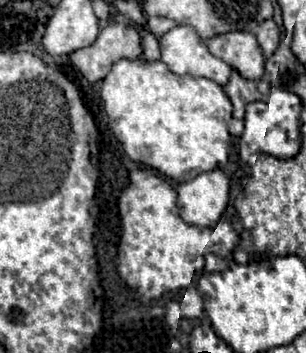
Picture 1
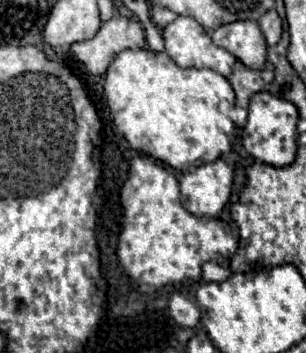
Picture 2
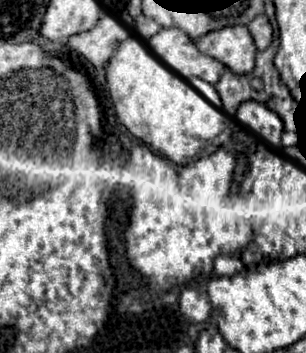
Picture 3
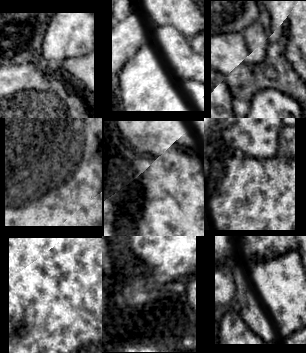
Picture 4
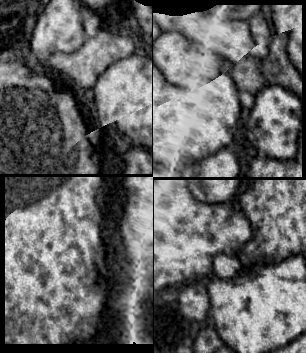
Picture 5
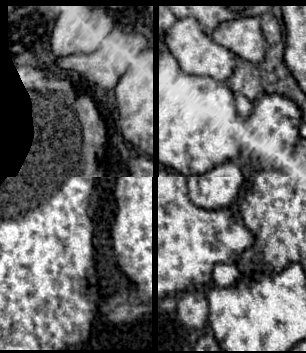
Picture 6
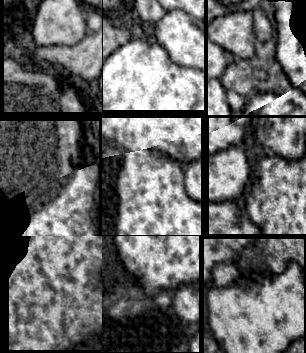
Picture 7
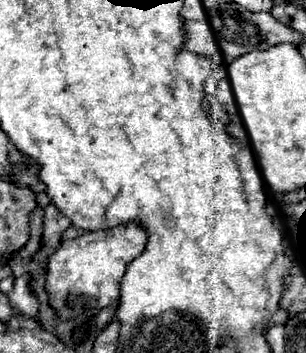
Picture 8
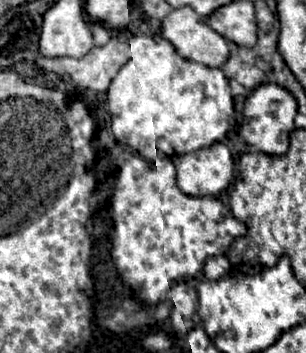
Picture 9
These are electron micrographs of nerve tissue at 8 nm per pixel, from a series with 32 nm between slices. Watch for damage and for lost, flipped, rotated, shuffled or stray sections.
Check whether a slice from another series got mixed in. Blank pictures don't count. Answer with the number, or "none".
8

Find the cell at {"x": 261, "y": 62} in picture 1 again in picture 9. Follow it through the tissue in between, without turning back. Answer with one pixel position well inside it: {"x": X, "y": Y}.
{"x": 237, "y": 22}

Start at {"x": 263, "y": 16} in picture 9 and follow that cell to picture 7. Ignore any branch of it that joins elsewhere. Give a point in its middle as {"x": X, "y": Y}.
{"x": 264, "y": 31}

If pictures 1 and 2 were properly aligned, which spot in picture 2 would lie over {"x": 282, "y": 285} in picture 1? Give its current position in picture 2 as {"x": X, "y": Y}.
{"x": 279, "y": 294}

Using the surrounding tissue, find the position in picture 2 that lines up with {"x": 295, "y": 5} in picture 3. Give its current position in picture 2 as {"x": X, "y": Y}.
{"x": 304, "y": 2}

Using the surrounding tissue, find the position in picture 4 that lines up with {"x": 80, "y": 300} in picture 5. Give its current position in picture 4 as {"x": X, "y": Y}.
{"x": 97, "y": 299}

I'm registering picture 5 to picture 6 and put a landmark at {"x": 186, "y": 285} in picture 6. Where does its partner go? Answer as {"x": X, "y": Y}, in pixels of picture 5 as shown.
{"x": 187, "y": 277}

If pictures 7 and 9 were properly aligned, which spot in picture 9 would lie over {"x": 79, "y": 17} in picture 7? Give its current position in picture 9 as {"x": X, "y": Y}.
{"x": 87, "y": 27}

